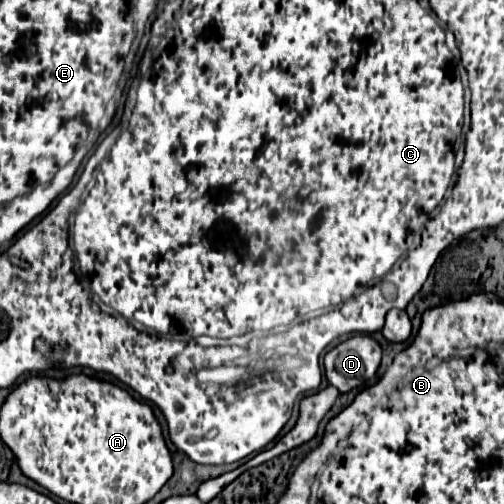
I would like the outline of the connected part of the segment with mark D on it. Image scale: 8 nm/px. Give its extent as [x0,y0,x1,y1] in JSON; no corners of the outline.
[323,336,381,392]

